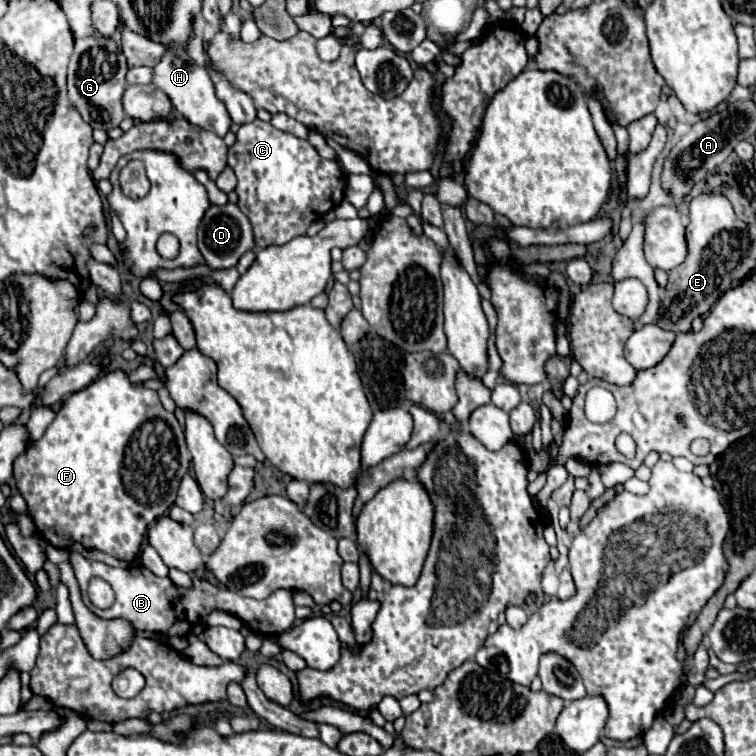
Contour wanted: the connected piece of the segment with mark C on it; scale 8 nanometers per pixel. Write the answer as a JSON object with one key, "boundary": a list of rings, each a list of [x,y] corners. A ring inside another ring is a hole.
{"boundary":[[[258,118],[254,122],[242,124],[240,130],[236,132],[236,144],[228,150],[228,166],[234,170],[238,178],[236,186],[238,208],[248,216],[254,228],[254,242],[256,242],[254,250],[280,246],[296,236],[304,236],[312,222],[320,220],[326,212],[336,208],[344,198],[346,180],[336,160],[320,158],[308,140],[278,130],[270,122],[262,122]]]}

